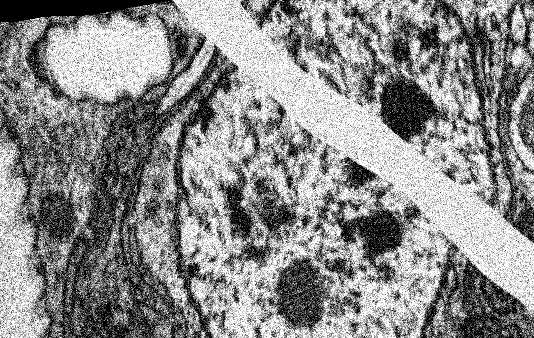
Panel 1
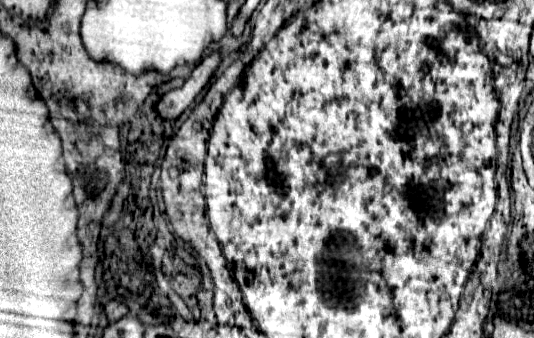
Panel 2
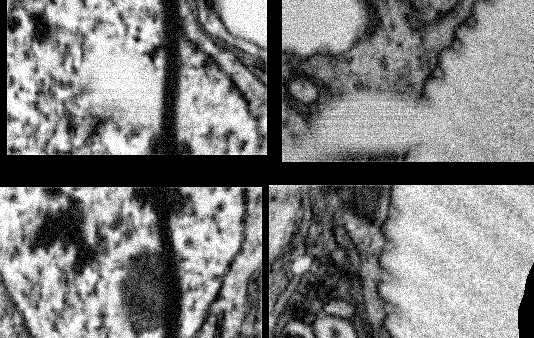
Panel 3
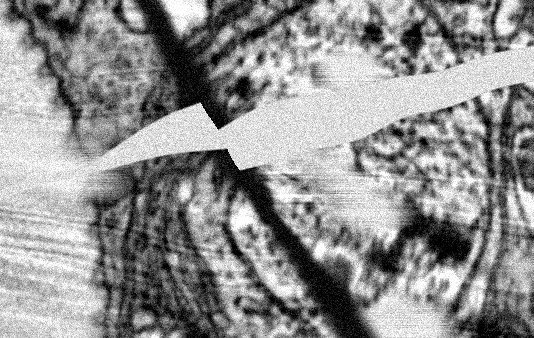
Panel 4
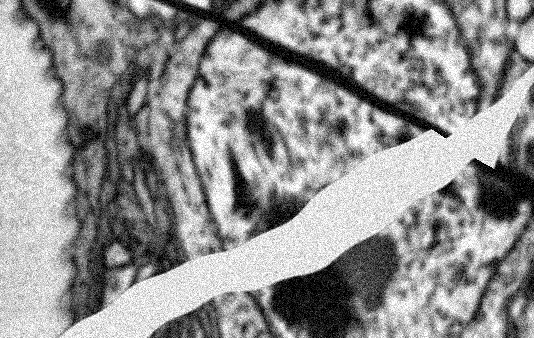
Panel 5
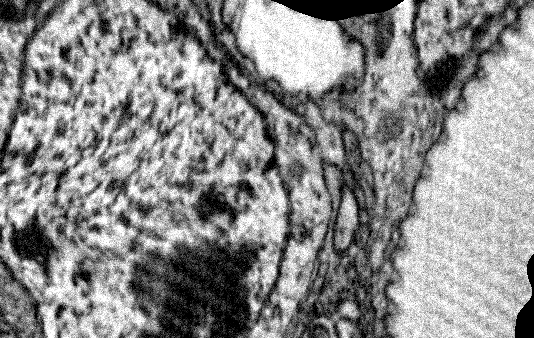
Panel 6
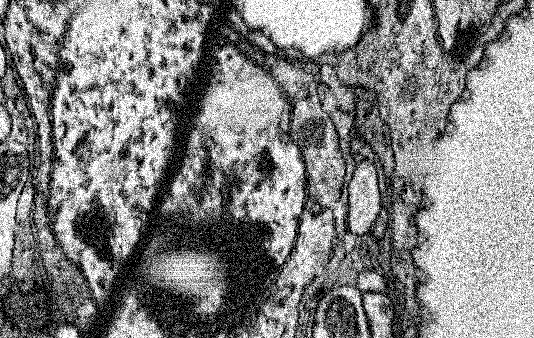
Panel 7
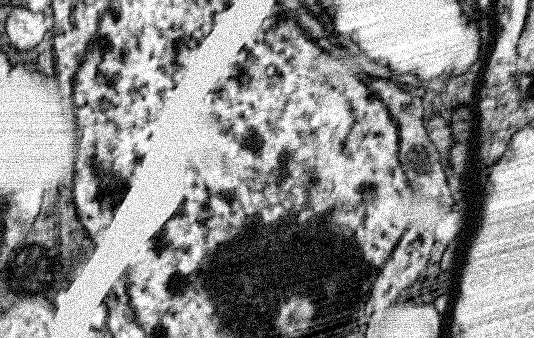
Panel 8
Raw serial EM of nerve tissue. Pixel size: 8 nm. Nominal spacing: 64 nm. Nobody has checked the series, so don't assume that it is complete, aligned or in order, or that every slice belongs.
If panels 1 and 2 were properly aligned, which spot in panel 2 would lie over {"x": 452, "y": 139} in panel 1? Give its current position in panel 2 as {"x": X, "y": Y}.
{"x": 461, "y": 142}

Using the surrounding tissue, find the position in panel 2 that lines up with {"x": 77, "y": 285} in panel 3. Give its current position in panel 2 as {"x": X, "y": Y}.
{"x": 412, "y": 259}

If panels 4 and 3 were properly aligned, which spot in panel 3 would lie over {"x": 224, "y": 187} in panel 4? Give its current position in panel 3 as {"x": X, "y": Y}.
{"x": 255, "y": 206}

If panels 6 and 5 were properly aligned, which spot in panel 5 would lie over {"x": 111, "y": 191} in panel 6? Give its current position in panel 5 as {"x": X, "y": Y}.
{"x": 365, "y": 119}

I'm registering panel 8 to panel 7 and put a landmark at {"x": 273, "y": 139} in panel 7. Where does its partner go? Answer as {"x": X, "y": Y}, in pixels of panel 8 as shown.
{"x": 383, "y": 164}

